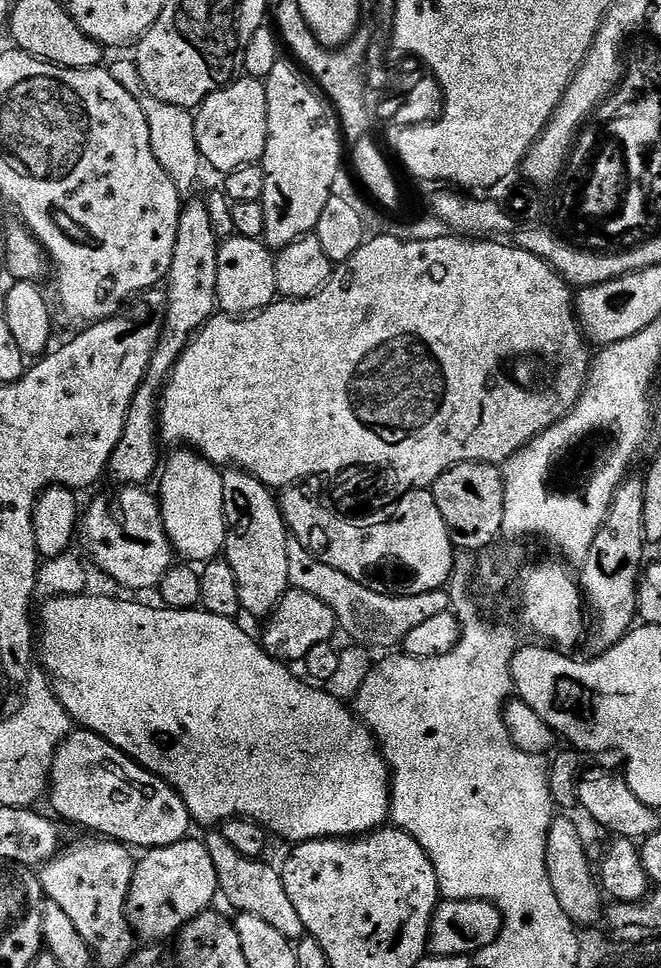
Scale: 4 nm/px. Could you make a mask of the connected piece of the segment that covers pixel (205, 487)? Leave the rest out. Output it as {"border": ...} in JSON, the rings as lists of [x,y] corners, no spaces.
{"border":[[[176,450],[172,457],[165,459],[162,464],[162,471],[159,473],[160,492],[160,513],[164,529],[168,535],[168,541],[172,544],[177,553],[180,552],[188,560],[200,560],[207,562],[217,559],[223,553],[226,542],[226,518],[222,506],[222,472],[217,465],[204,459],[195,450]]]}

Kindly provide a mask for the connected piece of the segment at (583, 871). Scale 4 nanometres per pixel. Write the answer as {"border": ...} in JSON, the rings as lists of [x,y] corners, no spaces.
{"border":[[[557,815],[550,826],[546,838],[546,870],[550,874],[550,886],[554,886],[554,894],[558,894],[558,903],[562,905],[562,910],[566,910],[573,924],[583,926],[601,919],[602,889],[594,875],[593,865],[592,868],[588,865],[580,832],[572,828],[572,820],[568,816]]]}

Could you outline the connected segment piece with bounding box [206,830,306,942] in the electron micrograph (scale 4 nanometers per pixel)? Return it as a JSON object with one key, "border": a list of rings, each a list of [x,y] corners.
{"border":[[[218,830],[206,836],[206,843],[210,850],[210,859],[214,861],[214,870],[218,874],[220,883],[219,895],[228,899],[228,904],[236,908],[237,913],[245,912],[263,918],[273,930],[279,930],[287,940],[299,942],[305,939],[306,933],[302,926],[302,917],[286,895],[286,886],[282,886],[279,871],[270,865],[264,864],[263,859],[246,858],[235,846],[230,846],[226,838]]]}

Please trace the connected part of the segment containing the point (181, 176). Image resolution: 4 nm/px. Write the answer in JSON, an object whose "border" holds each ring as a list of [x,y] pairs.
{"border":[[[135,59],[116,60],[113,64],[107,65],[108,73],[142,106],[142,114],[146,114],[146,126],[150,126],[150,146],[154,150],[154,158],[158,158],[158,166],[166,170],[170,182],[181,194],[188,194],[188,191],[200,180],[200,168],[202,161],[198,142],[196,141],[196,117],[187,108],[170,106],[170,102],[162,102],[154,98],[144,89],[142,78],[136,69]]]}

